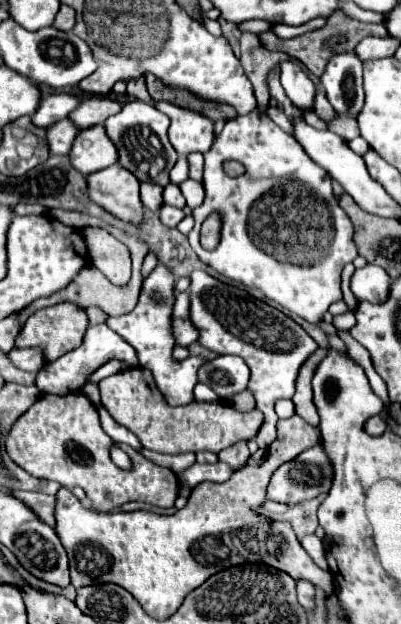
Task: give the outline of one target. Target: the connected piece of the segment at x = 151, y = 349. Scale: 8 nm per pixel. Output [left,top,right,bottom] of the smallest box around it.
[106,265,206,405]

